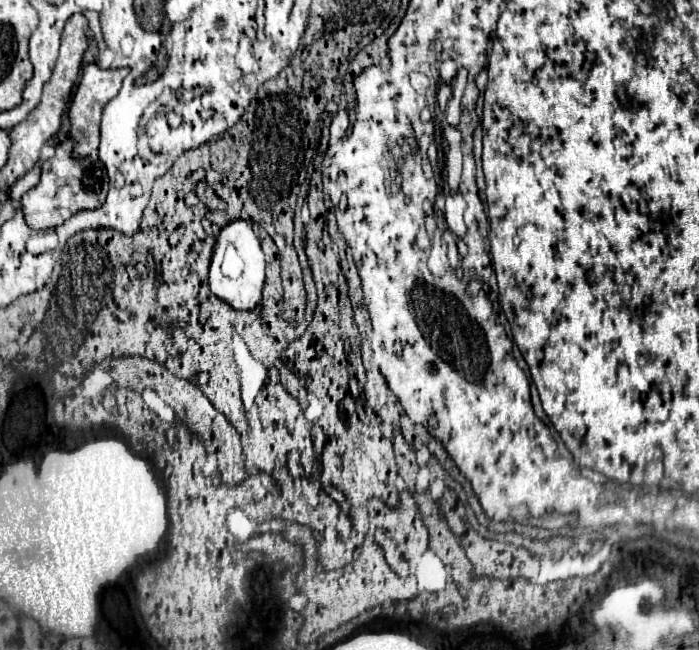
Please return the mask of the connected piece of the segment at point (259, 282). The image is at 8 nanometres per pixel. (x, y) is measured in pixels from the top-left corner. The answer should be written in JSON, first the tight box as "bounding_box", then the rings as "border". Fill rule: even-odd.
{"bounding_box":[209,220,265,310],"border":[[[245,220],[227,224],[215,244],[215,254],[209,270],[211,292],[227,302],[233,310],[253,310],[261,302],[261,290],[265,282],[265,258],[257,234]]]}

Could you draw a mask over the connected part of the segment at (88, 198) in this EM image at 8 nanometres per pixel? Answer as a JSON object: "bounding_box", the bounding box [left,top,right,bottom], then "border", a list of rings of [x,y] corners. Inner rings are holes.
{"bounding_box":[21,140,109,230],"border":[[[65,140],[55,148],[55,156],[45,160],[41,164],[41,180],[37,186],[33,186],[29,192],[25,192],[21,200],[21,208],[25,212],[25,220],[35,230],[47,230],[61,226],[67,218],[81,210],[95,210],[99,208],[107,198],[109,188],[109,176],[105,170],[105,164],[99,160],[93,160],[89,156],[85,158],[73,158],[71,156],[73,140]]]}

